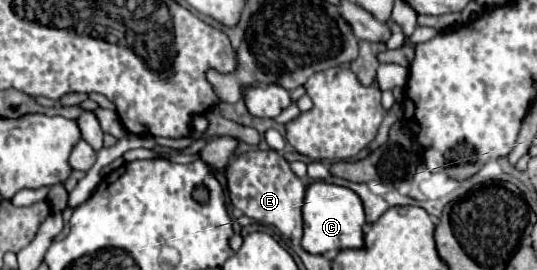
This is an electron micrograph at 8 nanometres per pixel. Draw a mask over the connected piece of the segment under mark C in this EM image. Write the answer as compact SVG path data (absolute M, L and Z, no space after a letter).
M311 182L305 190L303 204L303 240L301 246L309 254L325 254L329 250L361 248L363 246L365 212L359 196L343 186L327 182Z

